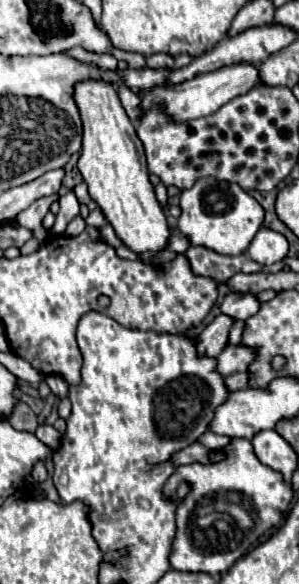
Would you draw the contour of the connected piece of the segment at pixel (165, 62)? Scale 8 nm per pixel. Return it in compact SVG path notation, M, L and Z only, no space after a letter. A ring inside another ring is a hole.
M155 53L155 55L147 57L147 65L153 67L153 69L159 69L159 67L173 67L173 57L167 55L167 53Z

